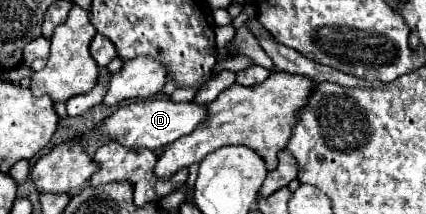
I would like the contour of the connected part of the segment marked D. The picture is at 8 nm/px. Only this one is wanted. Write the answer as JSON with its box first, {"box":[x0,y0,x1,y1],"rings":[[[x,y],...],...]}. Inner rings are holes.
{"box":[99,99,207,151],"rings":[[[147,99],[147,101],[135,101],[129,105],[123,105],[121,109],[117,109],[111,117],[107,117],[101,127],[99,133],[109,135],[111,139],[139,149],[153,149],[159,151],[163,147],[167,147],[169,143],[177,141],[179,137],[191,133],[197,125],[203,123],[203,117],[207,117],[207,105],[199,105],[199,103],[173,103],[171,99]]]}

